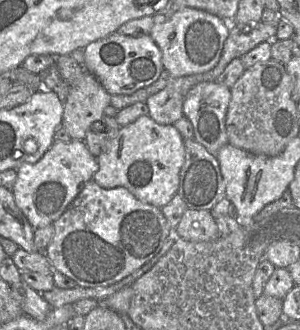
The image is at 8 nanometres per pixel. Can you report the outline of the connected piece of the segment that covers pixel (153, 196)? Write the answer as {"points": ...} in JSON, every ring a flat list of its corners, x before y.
{"points":[[148,115,141,116,134,122,121,126,107,149,97,157,99,169,92,180,103,188,125,187,140,201,162,208,178,193,180,171,186,154,184,142,173,124,159,124]]}

